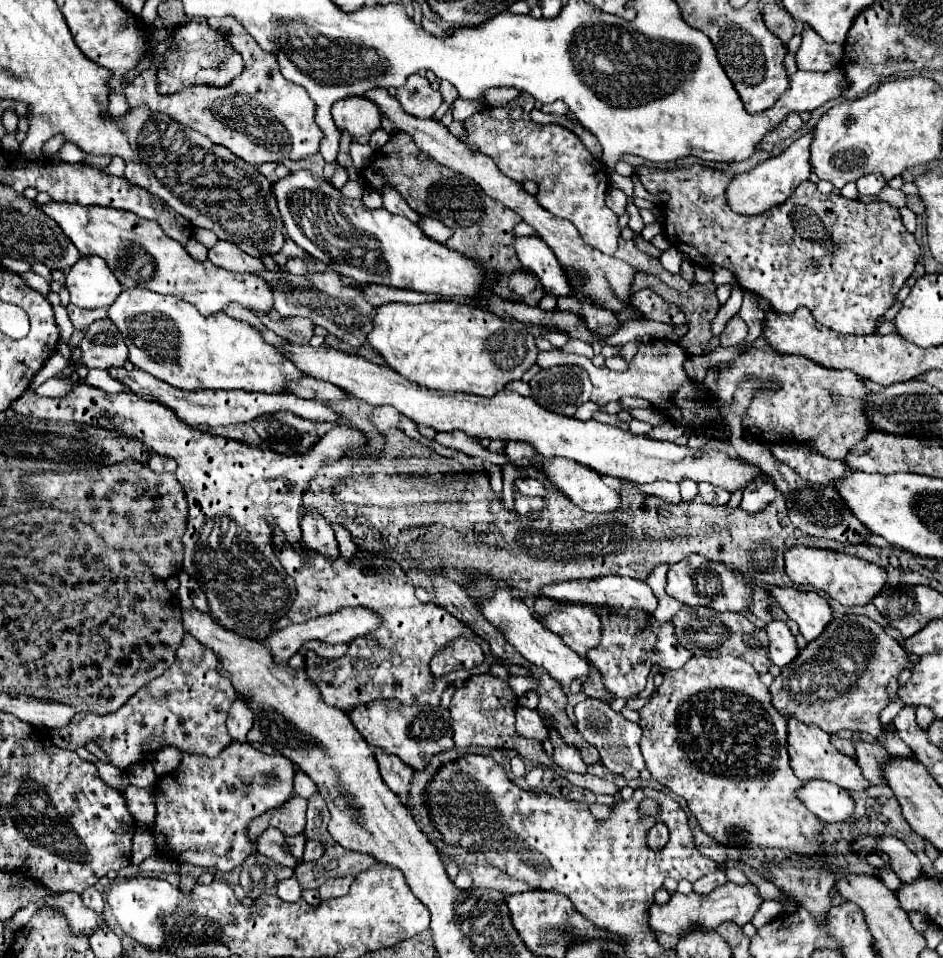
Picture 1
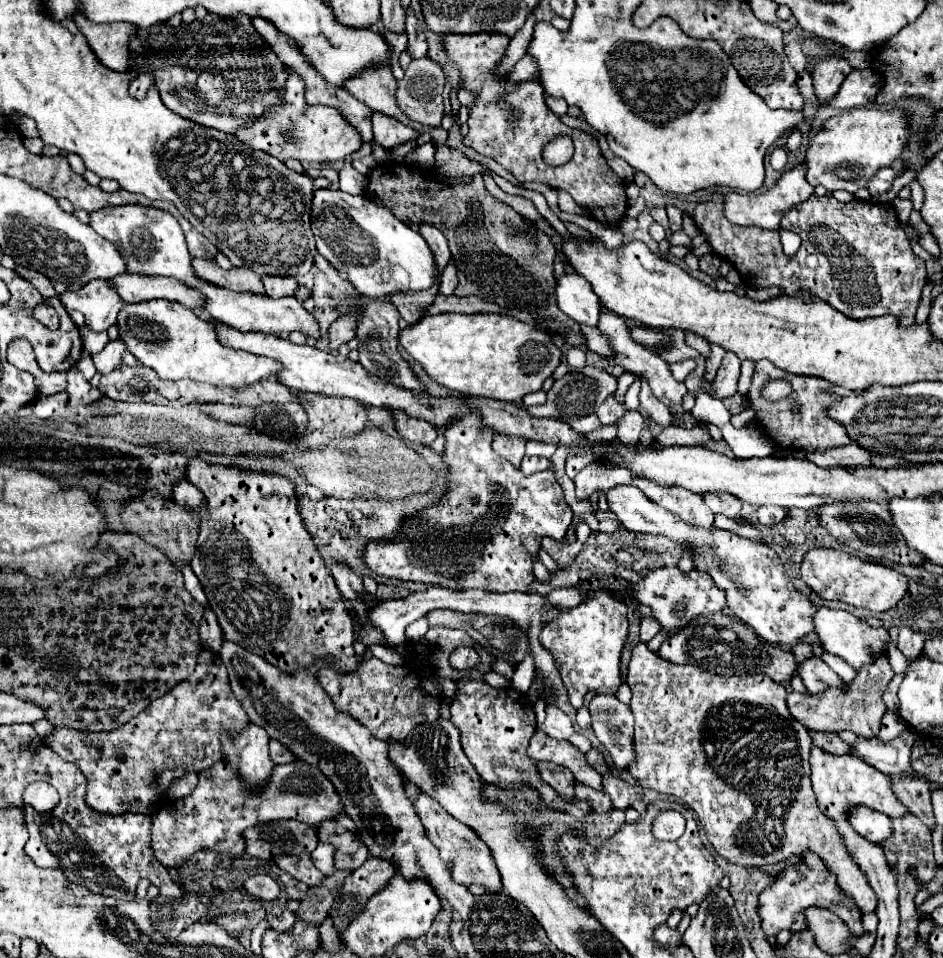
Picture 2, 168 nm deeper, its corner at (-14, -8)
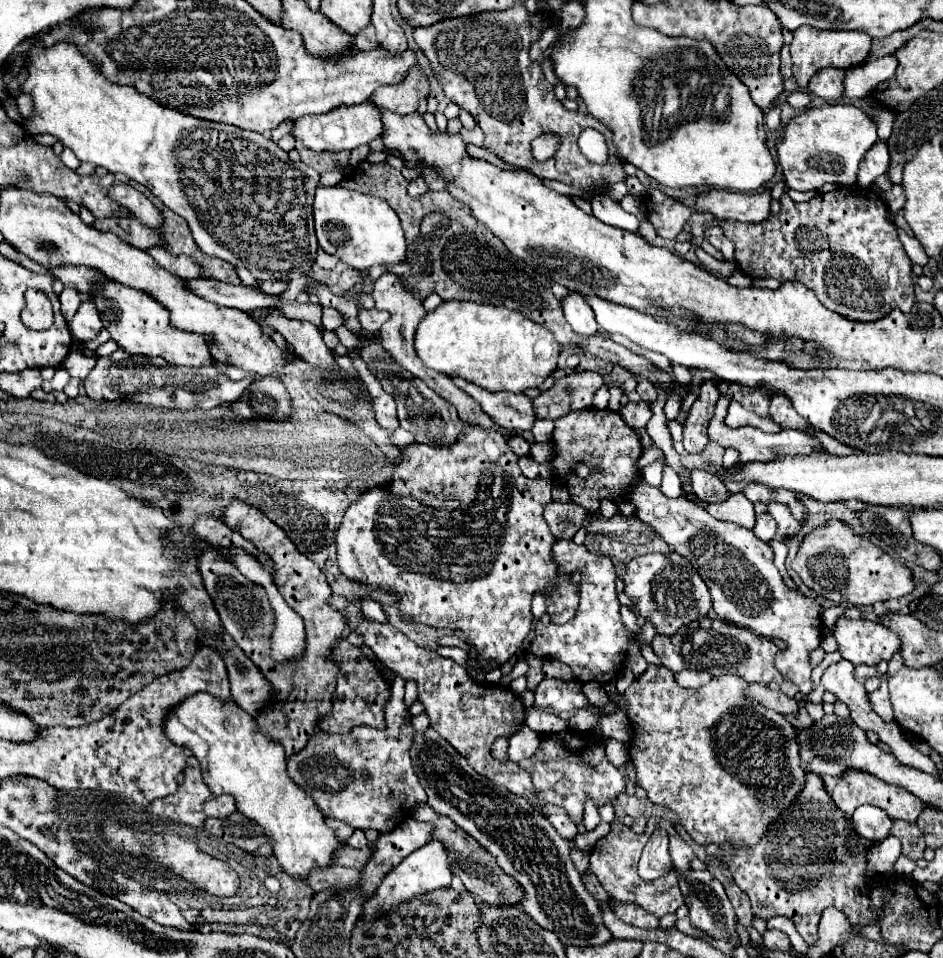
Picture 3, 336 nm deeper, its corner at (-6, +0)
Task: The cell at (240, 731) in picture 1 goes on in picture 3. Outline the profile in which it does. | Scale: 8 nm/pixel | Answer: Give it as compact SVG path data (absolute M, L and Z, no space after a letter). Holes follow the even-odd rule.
M196 692L194 696L184 698L182 704L170 708L164 720L164 734L172 744L192 750L192 756L200 762L202 778L212 794L232 796L236 802L236 810L248 820L254 820L258 822L258 826L262 826L264 836L272 846L274 858L288 876L292 876L294 880L306 880L314 868L332 866L332 858L342 842L338 840L336 832L326 824L324 814L318 810L314 800L288 776L288 756L282 744L260 732L254 716L248 716L248 712L244 712L234 700L220 700L208 692Z

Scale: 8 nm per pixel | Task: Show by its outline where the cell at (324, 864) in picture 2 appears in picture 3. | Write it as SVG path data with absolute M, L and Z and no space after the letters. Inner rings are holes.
M342 846L336 854L336 864L340 866L346 866L346 868L356 868L356 870L362 870L364 868L364 862L368 862L372 856L372 848L366 846L366 848L360 848L360 850L354 850L352 846Z

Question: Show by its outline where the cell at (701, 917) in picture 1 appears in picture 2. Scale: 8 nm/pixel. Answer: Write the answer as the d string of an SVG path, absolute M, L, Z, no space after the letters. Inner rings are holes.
M806 854L804 862L800 866L790 866L786 868L778 880L766 888L764 892L760 892L758 896L758 916L762 920L762 930L766 932L766 936L776 936L780 930L790 930L790 932L802 932L806 930L806 920L804 920L804 908L808 906L818 906L818 908L828 908L832 910L836 916L840 916L844 920L844 924L850 928L850 932L854 932L854 936L862 934L862 920L860 920L860 910L856 908L856 904L852 902L850 896L846 896L838 884L836 878L824 868L824 862L814 856L814 854Z

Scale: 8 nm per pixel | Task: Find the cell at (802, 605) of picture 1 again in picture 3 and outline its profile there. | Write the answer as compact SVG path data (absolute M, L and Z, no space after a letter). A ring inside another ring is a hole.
M838 618L834 638L846 660L854 666L876 666L878 662L890 662L894 652L900 650L900 638L880 622Z

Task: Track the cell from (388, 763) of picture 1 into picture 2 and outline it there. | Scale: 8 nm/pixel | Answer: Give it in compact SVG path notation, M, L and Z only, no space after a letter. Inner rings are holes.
M420 792L420 796L416 800L412 800L412 806L422 820L428 838L440 850L440 858L448 864L454 882L464 884L464 886L484 884L486 890L490 890L490 892L500 892L502 890L500 872L496 868L496 862L492 860L490 848L476 836L476 832L472 832L468 826L460 824L454 816L448 816L448 812L444 812L444 808L440 808L440 804L436 804L436 800L432 800L424 792Z

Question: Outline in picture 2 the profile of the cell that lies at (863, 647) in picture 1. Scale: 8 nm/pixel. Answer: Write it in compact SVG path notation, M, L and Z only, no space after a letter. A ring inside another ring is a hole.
M884 654L884 656L880 656L880 660L874 660L872 664L868 664L868 668L860 668L860 672L856 672L854 680L846 684L846 688L826 688L824 692L818 692L818 694L790 692L786 698L788 710L808 730L832 732L832 734L852 730L858 736L874 738L880 732L880 722L886 712L882 694L884 694L888 682L892 680L892 676L894 676L894 670L888 662L888 656Z

